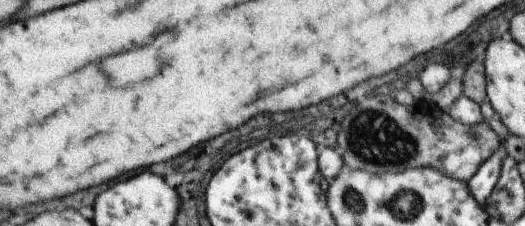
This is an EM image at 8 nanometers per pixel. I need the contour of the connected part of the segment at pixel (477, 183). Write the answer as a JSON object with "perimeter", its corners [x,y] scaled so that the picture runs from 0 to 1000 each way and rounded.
{"perimeter":[[[956,646],[941,673],[930,712],[922,708],[916,726],[916,743],[909,752],[909,765],[901,770],[901,779],[888,801],[893,854],[907,889],[907,903],[918,903],[918,920],[922,920],[922,903],[926,903],[926,876],[930,876],[933,850],[941,841],[941,819],[949,796],[952,761],[952,726],[956,726],[960,690],[966,690],[966,681]]]}

